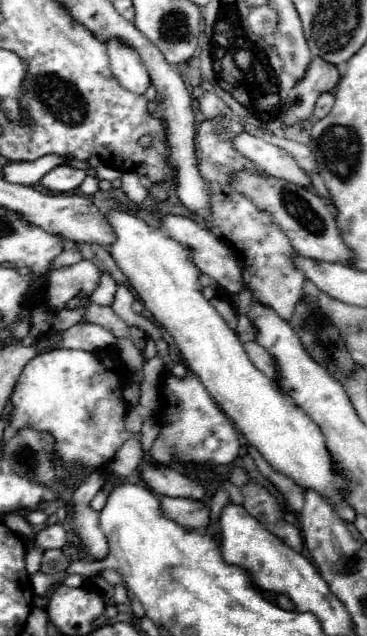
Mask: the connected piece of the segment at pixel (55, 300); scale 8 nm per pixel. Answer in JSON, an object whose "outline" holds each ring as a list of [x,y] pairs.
{"outline":[[[82,259],[80,263],[52,271],[46,281],[46,301],[52,309],[64,309],[66,303],[78,293],[88,293],[98,287],[102,271],[92,263]]]}

